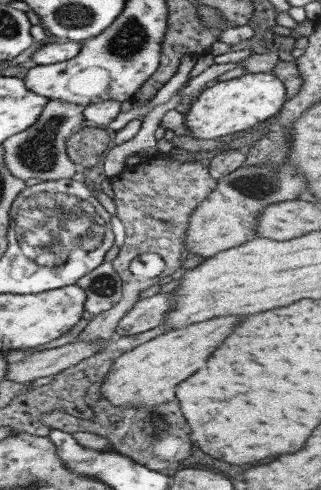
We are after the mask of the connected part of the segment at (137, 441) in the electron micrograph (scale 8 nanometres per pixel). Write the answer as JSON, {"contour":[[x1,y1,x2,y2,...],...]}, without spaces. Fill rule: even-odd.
{"contour":[[177,400,165,402,159,406,139,406,136,408,121,408,112,406,107,402,109,408,101,408,101,412,93,414,91,419,81,419,66,414,60,410,50,410,41,414,41,424,47,428,57,429,66,433,93,432,103,436,118,454,133,458,137,464,145,464,149,470,163,470,173,462,185,460,191,456,191,442,189,442,189,426,185,424],[161,422,161,426,157,424]]}

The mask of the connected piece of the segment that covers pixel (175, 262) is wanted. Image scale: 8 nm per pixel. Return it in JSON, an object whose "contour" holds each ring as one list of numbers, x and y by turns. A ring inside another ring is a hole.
{"contour":[[161,153,150,159,143,158,141,163,124,168,118,176,111,179,116,217,121,221,125,233,123,244,110,262,113,271,122,281,121,298,110,309,96,314,89,320,76,340,101,344,110,340,114,337,119,318,123,318,125,312,129,312,129,308,138,302,139,294,149,286,157,284,161,276,175,272,186,261,186,257,191,255,185,249,185,239,183,239,187,230,187,220,197,203,207,198,215,189,216,180,209,176,207,167,202,166,200,162,178,163,177,160,183,160,183,158,175,156,172,159,167,153],[144,252,159,254,165,263,161,276,142,279,129,274,128,262]]}

